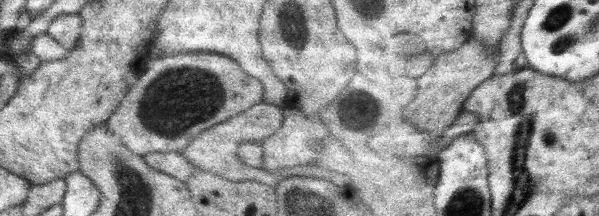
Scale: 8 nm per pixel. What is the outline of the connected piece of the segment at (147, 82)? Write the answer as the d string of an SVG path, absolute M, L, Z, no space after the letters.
M181 52L147 60L106 127L135 154L181 152L201 131L255 106L263 96L263 84L247 76L235 60L215 52Z

